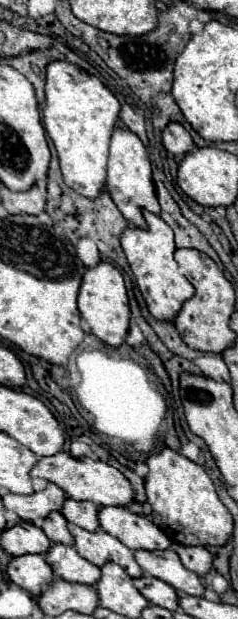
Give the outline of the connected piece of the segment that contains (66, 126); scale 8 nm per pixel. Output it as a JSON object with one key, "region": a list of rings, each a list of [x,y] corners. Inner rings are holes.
{"region":[[[49,61],[45,75],[45,109],[43,127],[53,141],[67,187],[95,199],[107,177],[109,139],[119,119],[119,101],[93,75],[67,61]]]}

